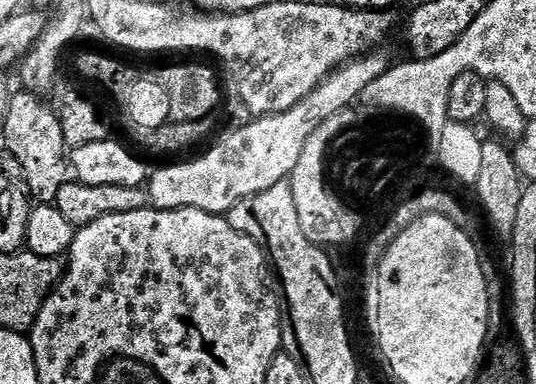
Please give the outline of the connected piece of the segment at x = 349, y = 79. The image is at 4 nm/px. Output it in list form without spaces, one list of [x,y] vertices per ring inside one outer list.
[[[373,51],[341,65],[317,89],[310,91],[306,99],[281,113],[252,119],[249,125],[226,134],[205,157],[185,165],[168,163],[165,169],[157,173],[155,170],[146,182],[149,202],[157,209],[201,209],[224,215],[236,201],[258,195],[258,191],[266,191],[266,187],[274,187],[279,181],[289,180],[294,167],[298,167],[302,147],[320,133],[322,123],[326,123],[330,115],[338,115],[338,111],[355,106],[356,101],[363,98],[366,87],[387,71],[390,61],[382,54]]]

